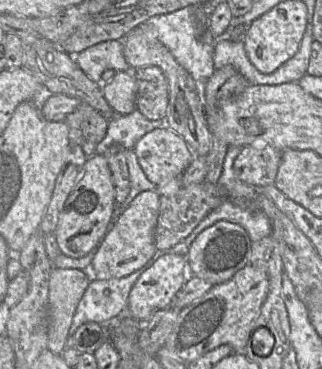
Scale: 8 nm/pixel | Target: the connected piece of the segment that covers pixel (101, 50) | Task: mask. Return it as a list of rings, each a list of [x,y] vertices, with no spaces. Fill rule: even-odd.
[[[109,40],[100,42],[84,51],[75,55],[76,62],[82,71],[94,82],[99,82],[104,71],[108,69],[115,70],[117,72],[129,70],[130,66],[127,63],[123,54],[123,44],[119,40]]]

